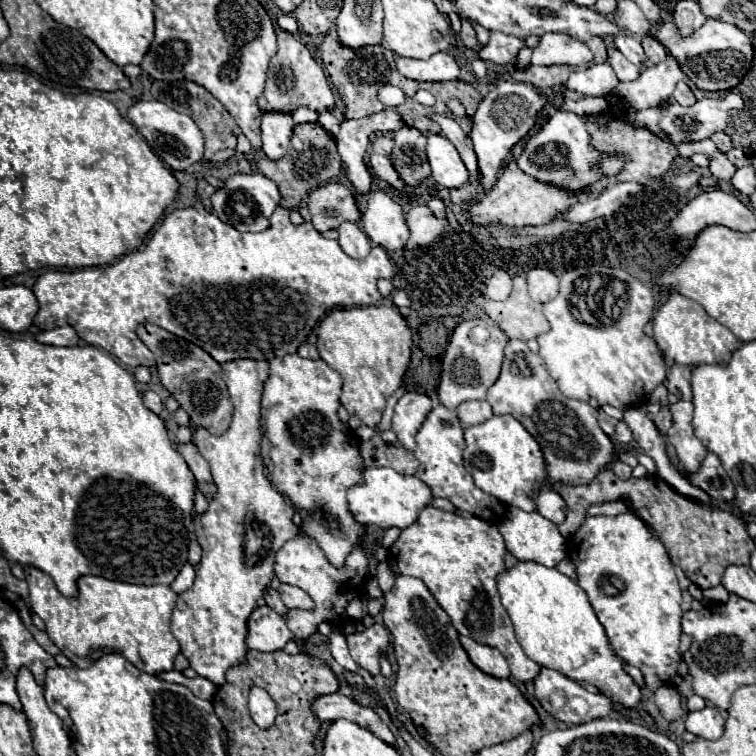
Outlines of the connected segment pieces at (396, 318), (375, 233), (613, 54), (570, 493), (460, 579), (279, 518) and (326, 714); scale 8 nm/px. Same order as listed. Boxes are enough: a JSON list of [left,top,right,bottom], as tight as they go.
[[317,305,411,427],[361,187,409,251],[607,43,641,81],[553,467,753,589],[387,507,541,683],[171,359,299,687],[311,695,397,747]]

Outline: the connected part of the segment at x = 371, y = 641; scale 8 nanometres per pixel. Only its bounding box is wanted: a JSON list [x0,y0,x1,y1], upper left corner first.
[345,625,389,677]

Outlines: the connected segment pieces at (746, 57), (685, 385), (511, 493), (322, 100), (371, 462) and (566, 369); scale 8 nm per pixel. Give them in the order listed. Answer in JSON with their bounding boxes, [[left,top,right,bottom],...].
[[649,17,753,91],[667,363,693,401],[465,417,547,511],[259,31,333,113],[359,431,419,475],[537,265,665,409]]

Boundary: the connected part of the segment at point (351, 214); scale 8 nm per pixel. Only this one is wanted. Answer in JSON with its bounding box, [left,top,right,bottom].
[309,183,361,233]

